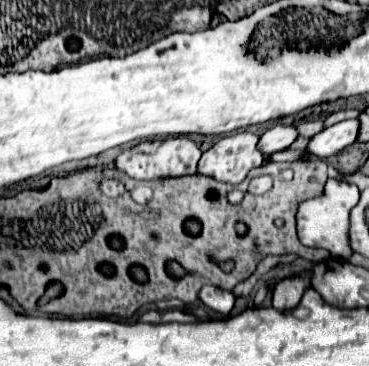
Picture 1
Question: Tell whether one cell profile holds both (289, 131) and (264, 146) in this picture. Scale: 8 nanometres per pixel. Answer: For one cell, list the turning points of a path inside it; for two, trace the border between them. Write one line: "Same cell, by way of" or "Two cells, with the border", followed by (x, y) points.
Same cell, by way of (275, 137)

